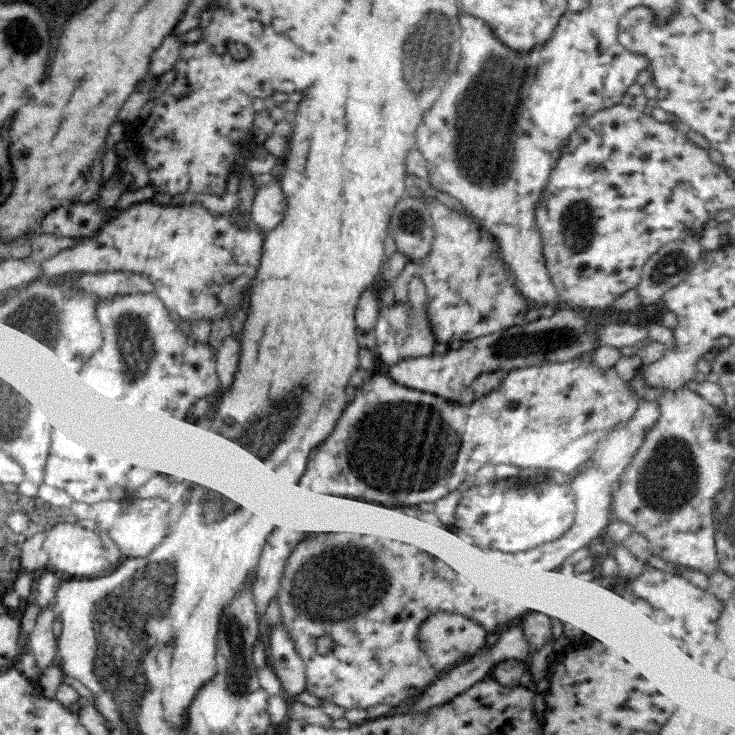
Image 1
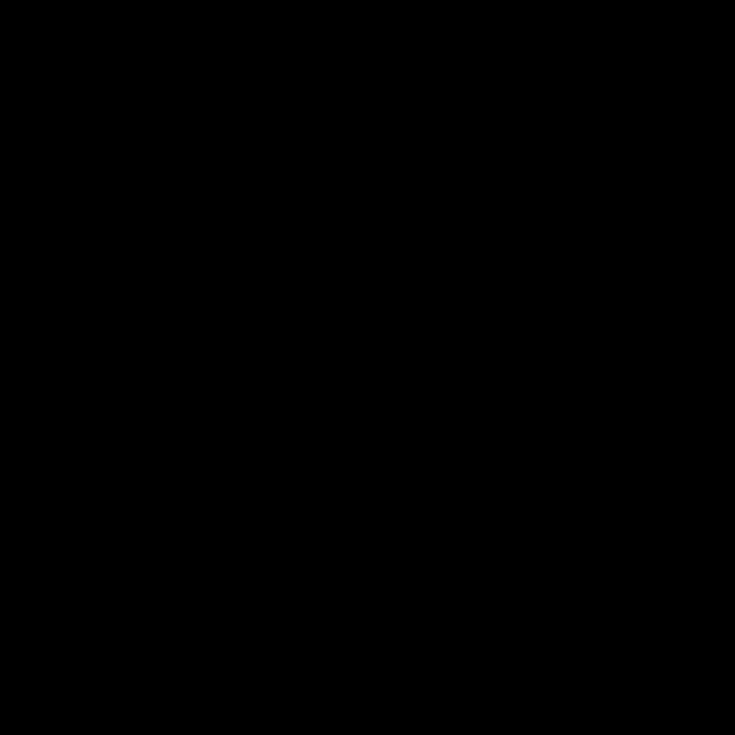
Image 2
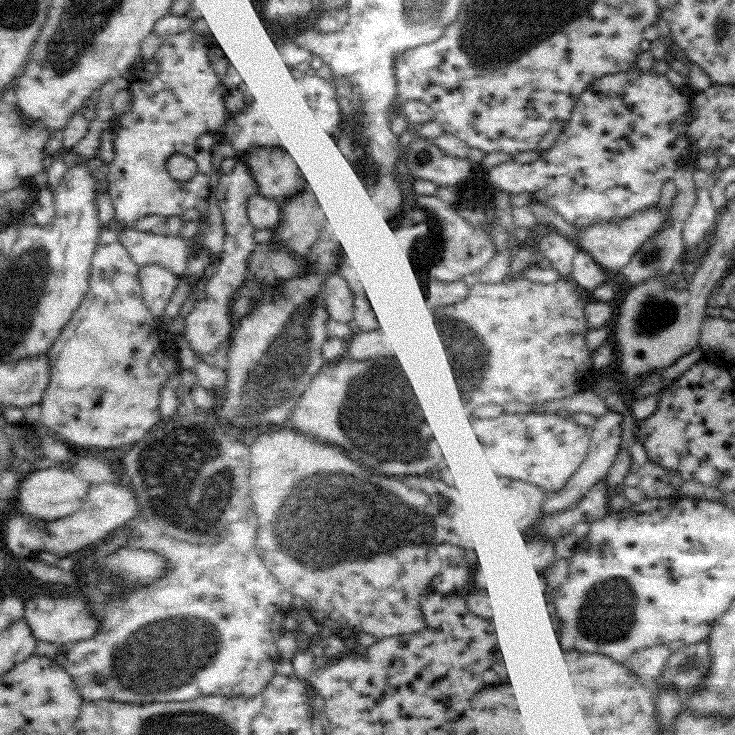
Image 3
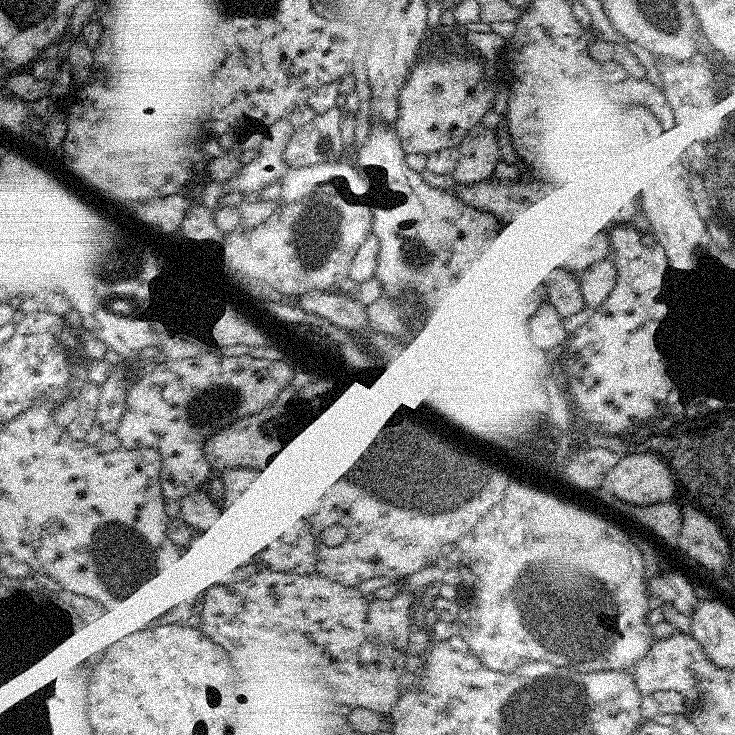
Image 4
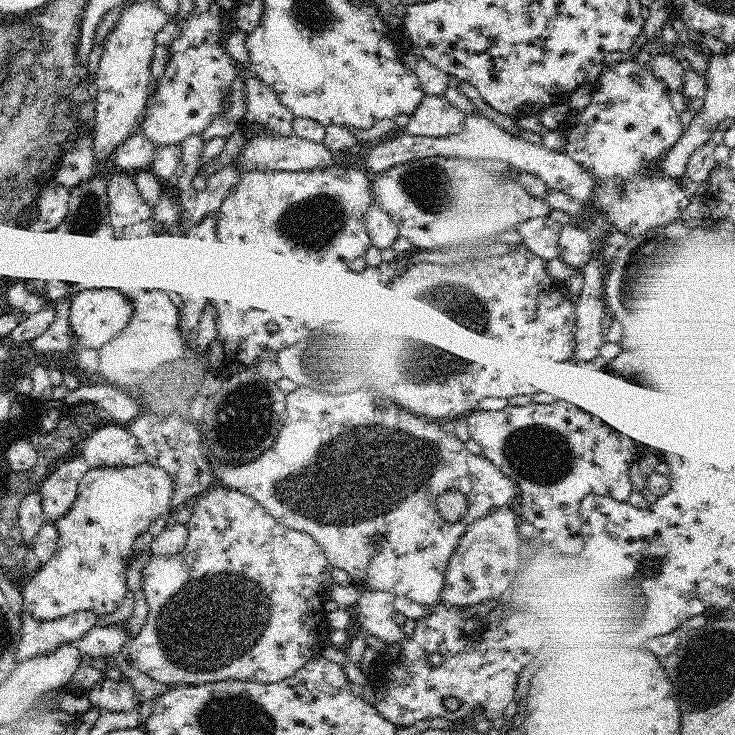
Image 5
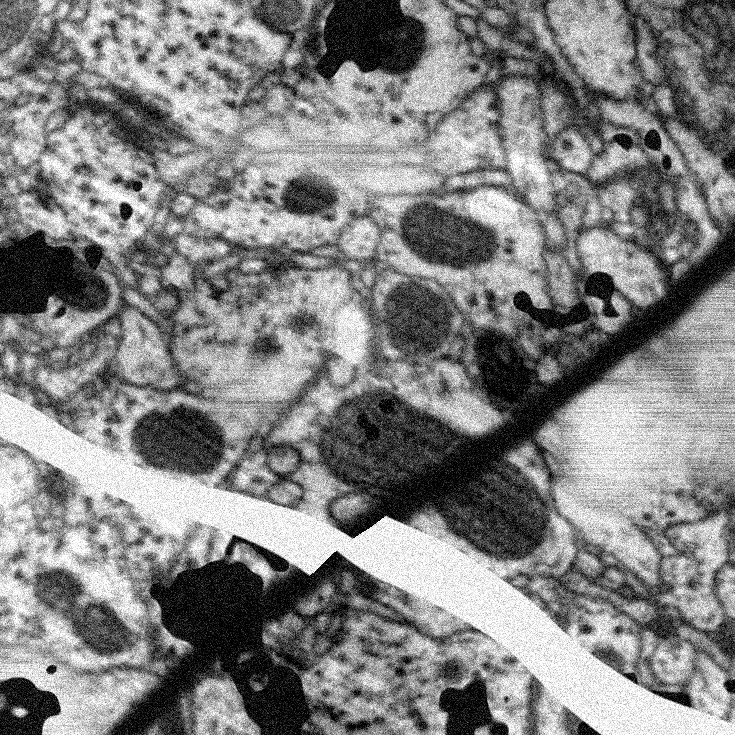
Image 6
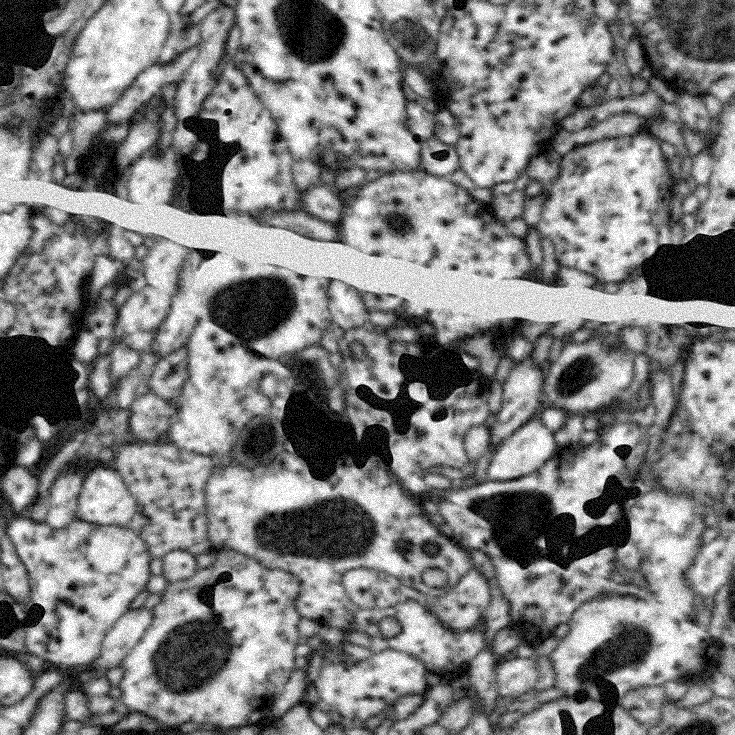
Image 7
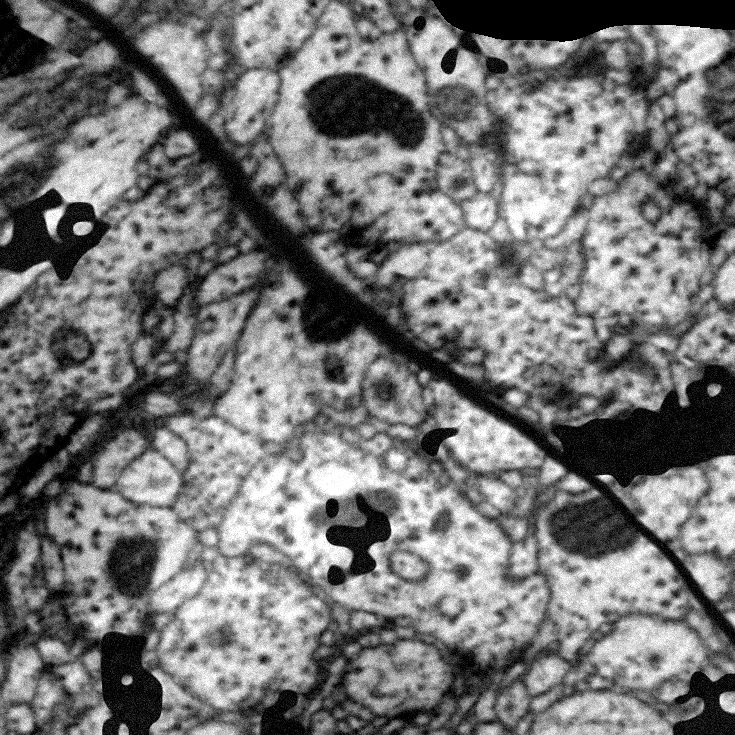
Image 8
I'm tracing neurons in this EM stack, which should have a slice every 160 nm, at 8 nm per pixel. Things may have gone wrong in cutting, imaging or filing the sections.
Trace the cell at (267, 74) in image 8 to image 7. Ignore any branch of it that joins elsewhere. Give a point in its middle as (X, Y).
(200, 80)

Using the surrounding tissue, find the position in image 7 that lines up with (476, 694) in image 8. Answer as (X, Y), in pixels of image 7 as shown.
(448, 706)

